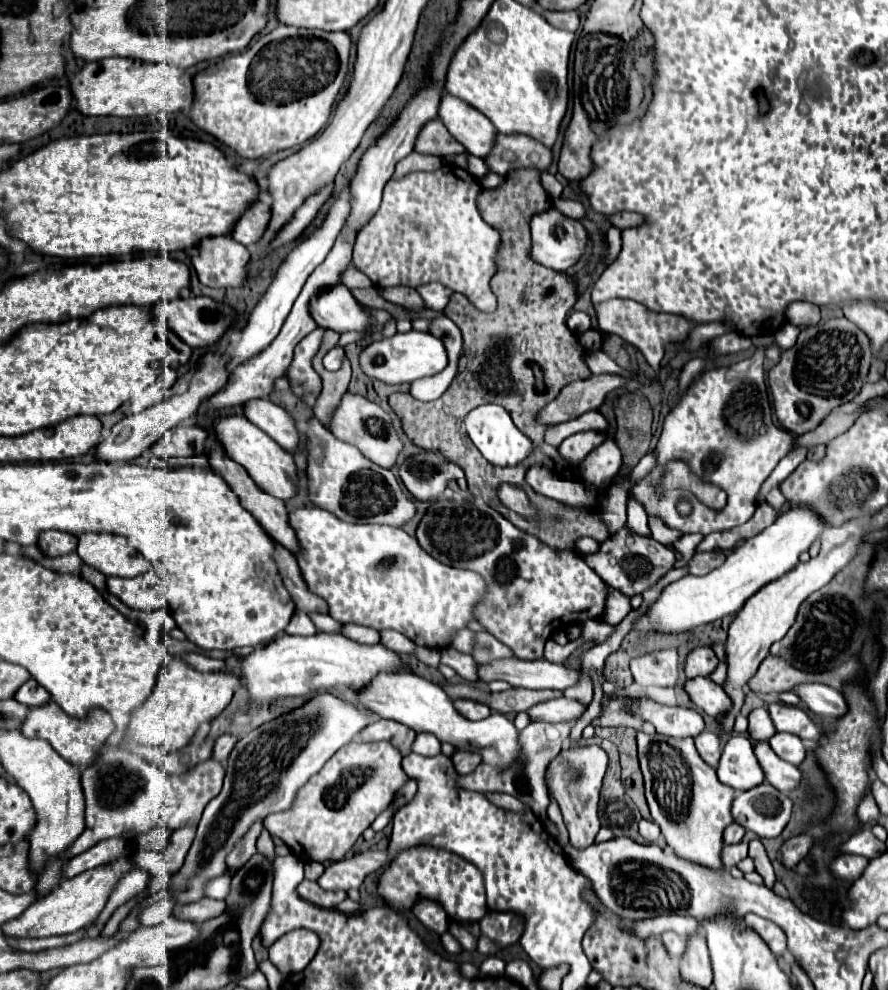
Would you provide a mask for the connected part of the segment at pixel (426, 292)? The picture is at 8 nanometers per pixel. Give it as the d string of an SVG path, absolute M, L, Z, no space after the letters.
M423 284L417 288L417 292L421 294L425 306L431 310L445 310L449 298L453 296L453 290L445 288L443 284Z

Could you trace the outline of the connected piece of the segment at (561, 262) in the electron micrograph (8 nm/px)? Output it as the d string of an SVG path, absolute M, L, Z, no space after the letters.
M555 208L533 216L531 238L533 238L533 260L537 260L539 264L545 264L547 268L553 268L553 270L567 270L571 266L575 266L577 260L585 254L587 244L589 244L589 234L583 228L583 224L573 218L563 216Z

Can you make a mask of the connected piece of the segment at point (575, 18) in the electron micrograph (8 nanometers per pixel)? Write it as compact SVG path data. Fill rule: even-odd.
M571 10L571 12L541 12L545 16L545 20L549 24L553 24L555 28L561 30L569 30L569 32L577 32L581 22L579 22L579 12Z

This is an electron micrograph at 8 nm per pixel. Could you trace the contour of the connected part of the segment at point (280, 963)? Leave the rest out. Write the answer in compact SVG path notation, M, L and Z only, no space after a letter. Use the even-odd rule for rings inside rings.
M291 930L269 948L269 960L283 972L301 972L319 950L319 936L313 930Z

